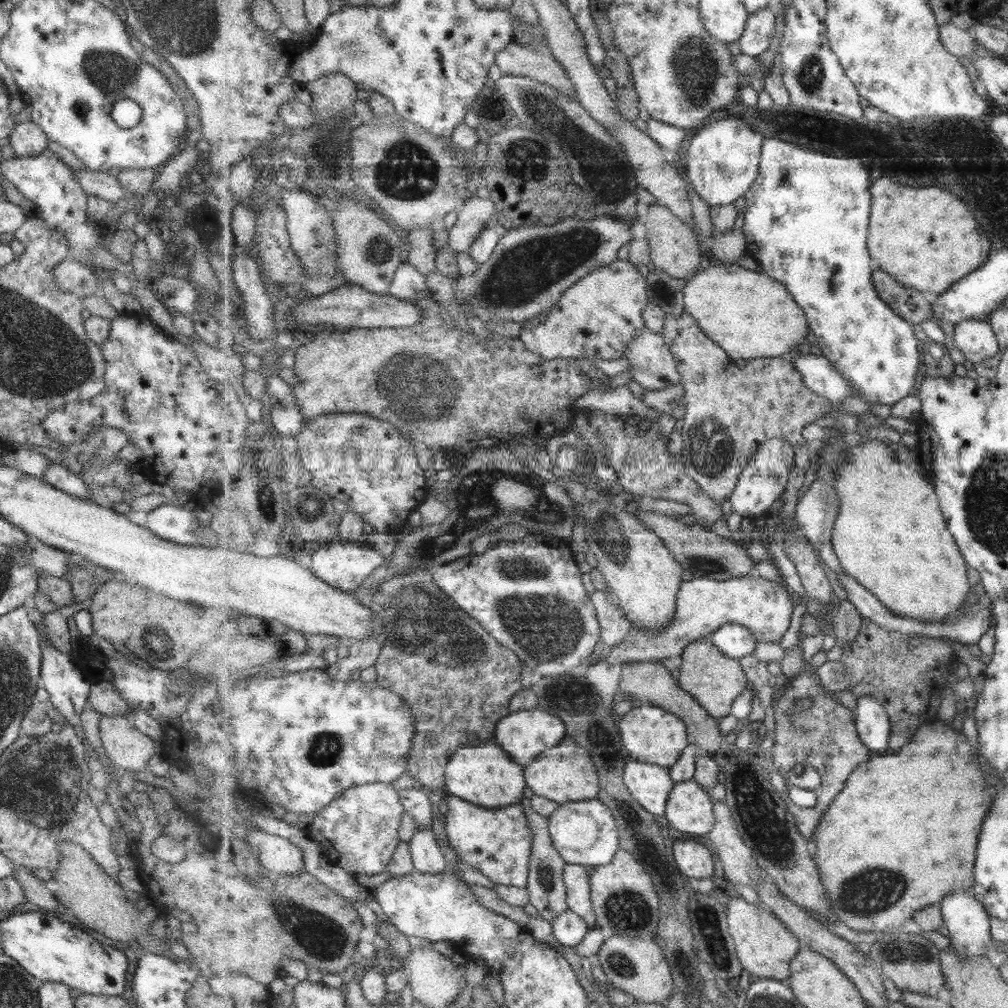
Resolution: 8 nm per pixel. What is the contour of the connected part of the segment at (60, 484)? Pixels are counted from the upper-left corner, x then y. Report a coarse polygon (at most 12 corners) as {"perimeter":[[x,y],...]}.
{"perimeter":[[49,461],[43,481],[65,494],[91,501],[80,476]]}

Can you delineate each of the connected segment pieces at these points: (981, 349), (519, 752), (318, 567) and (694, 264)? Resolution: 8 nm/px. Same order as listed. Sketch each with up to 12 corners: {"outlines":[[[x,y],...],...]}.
{"outlines":[[[990,324],[955,325],[955,347],[971,363],[998,356]],[[521,710],[493,741],[526,767],[566,740],[553,712]],[[333,540],[312,553],[320,579],[354,592],[385,562],[356,541]],[[650,205],[643,228],[652,263],[691,280],[710,261],[691,227]]]}

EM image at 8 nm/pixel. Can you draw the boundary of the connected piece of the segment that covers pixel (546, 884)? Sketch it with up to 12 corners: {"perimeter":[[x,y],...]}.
{"perimeter":[[522,802],[534,829],[529,904],[551,922],[570,910],[550,818]]}

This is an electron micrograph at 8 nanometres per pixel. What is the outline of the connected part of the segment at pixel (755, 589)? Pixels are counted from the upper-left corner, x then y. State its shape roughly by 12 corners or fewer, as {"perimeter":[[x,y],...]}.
{"perimeter":[[756,573],[682,582],[678,612],[605,662],[660,662],[727,623],[779,643],[795,605]]}

